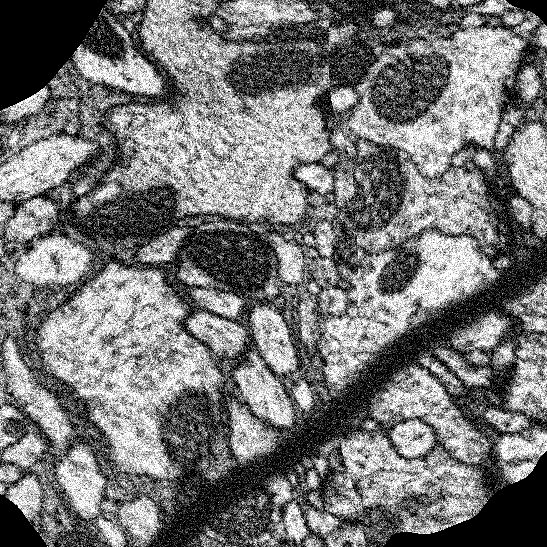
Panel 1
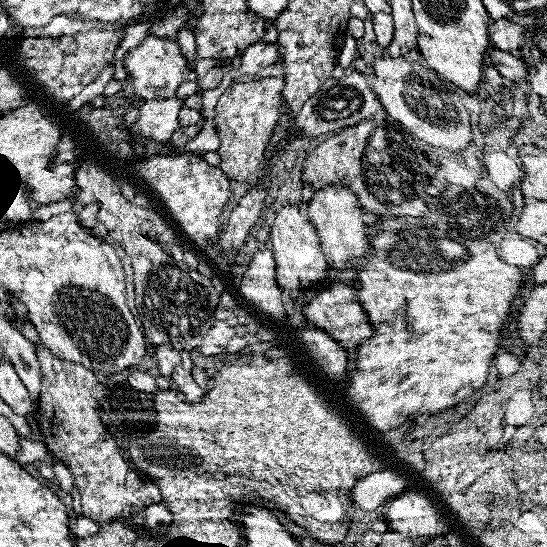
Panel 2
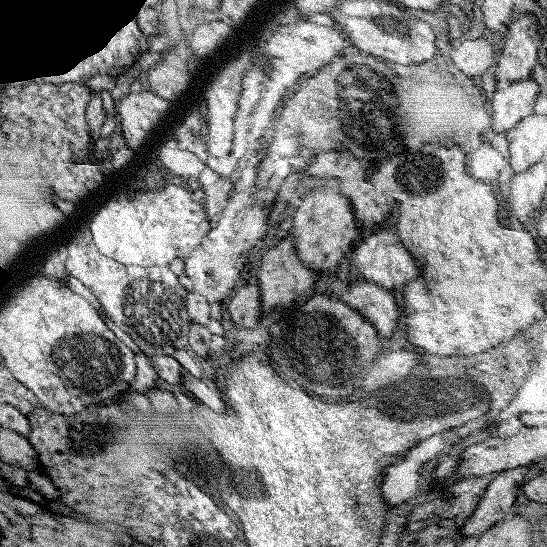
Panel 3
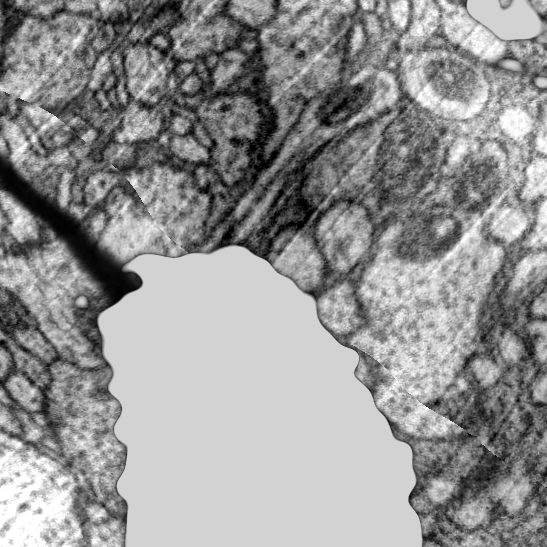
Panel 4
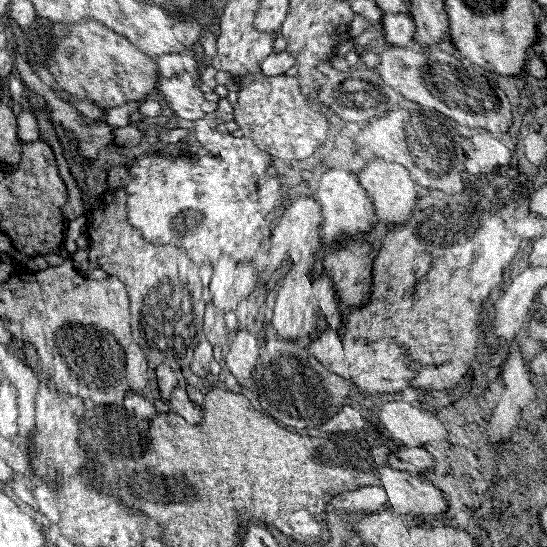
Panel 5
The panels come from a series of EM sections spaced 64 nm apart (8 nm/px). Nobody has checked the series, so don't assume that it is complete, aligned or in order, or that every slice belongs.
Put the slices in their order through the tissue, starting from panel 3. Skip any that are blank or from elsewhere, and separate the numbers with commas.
3, 4, 2, 5, 1

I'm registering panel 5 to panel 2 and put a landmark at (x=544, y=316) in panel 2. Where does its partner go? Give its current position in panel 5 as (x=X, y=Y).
(x=535, y=292)

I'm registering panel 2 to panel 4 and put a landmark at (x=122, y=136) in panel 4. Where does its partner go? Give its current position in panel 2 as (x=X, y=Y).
(x=126, y=136)

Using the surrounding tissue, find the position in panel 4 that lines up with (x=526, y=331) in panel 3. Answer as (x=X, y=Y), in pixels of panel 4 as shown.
(x=444, y=400)

